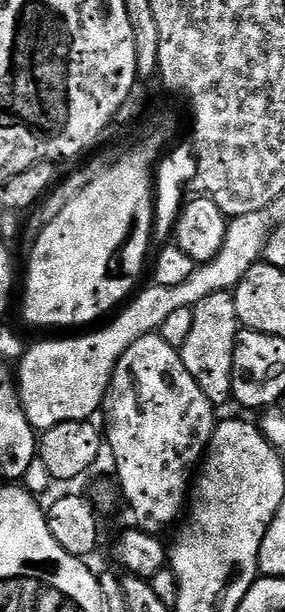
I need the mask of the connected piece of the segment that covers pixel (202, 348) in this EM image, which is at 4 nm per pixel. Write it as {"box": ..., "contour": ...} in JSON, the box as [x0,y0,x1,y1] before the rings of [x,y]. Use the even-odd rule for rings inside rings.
{"box":[181,292,241,406],"contour":[[[231,292],[209,294],[209,298],[201,298],[201,302],[193,309],[193,330],[189,330],[189,338],[185,338],[185,346],[181,349],[183,365],[201,388],[201,394],[209,398],[213,406],[220,406],[232,399],[231,370],[233,368],[233,350],[237,342],[237,334],[241,330],[237,318],[237,306]]]}

